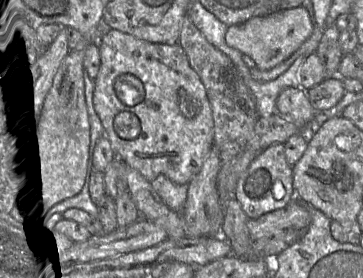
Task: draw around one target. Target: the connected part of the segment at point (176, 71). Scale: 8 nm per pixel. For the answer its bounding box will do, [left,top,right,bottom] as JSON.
[93,30,214,184]

